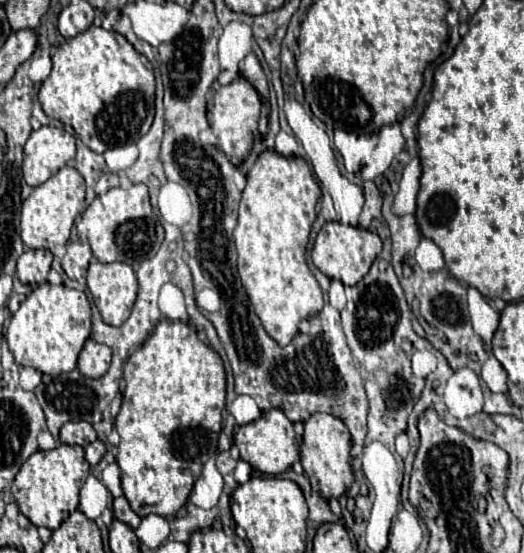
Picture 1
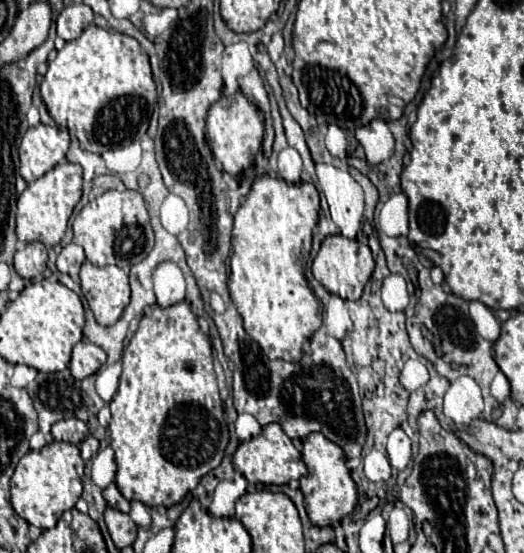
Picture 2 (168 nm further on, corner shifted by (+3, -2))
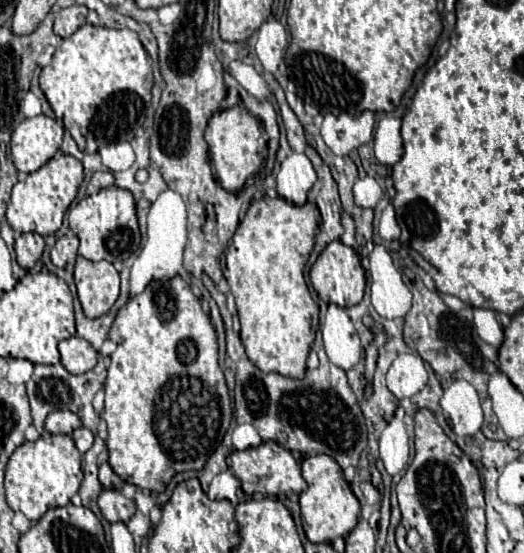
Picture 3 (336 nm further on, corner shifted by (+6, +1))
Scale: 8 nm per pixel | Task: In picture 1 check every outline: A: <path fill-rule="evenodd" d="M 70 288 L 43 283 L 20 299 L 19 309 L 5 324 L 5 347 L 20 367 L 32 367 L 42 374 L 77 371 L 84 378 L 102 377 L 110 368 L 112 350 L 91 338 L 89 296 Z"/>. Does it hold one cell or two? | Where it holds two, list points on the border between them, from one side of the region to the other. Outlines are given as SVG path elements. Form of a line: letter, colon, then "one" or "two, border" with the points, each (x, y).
A: two, border (90, 338), (81, 346), (77, 354), (77, 370)

